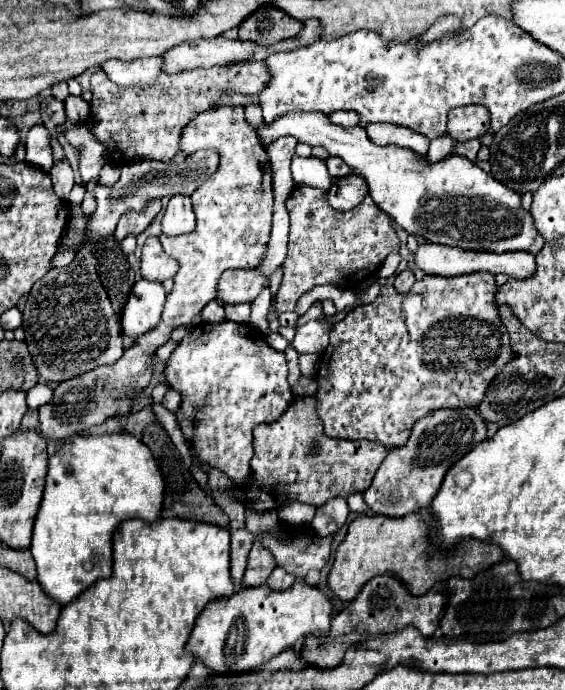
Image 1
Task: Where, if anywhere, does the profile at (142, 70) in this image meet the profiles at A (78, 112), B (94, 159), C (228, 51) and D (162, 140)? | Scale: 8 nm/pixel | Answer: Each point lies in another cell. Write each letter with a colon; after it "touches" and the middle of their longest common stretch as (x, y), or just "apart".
A: apart
B: apart
C: touches (160, 64)
D: touches (128, 84)

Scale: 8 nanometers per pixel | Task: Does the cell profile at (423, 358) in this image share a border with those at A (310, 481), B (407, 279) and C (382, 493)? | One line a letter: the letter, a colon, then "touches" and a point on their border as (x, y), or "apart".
A: touches (343, 438)
B: touches (402, 292)
C: touches (428, 414)

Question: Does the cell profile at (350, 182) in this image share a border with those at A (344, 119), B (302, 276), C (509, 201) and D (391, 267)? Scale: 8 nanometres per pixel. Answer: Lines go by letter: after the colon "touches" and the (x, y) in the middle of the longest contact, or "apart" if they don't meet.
A: apart
B: touches (343, 210)
C: touches (365, 180)
D: apart

